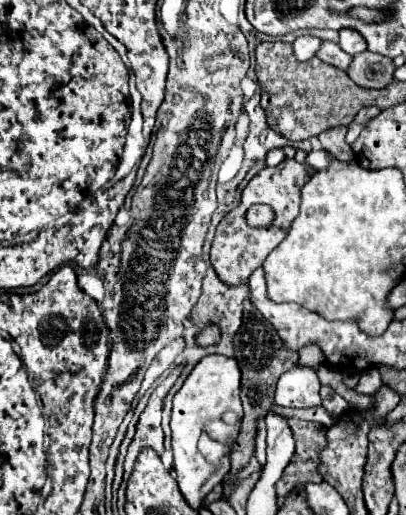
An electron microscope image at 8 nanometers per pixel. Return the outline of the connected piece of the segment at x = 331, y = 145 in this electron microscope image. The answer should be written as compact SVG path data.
M334 127L330 131L324 131L322 135L318 135L320 143L322 143L322 149L330 151L336 159L340 161L348 161L354 157L354 151L352 147L344 141L344 135L346 135L346 127Z

